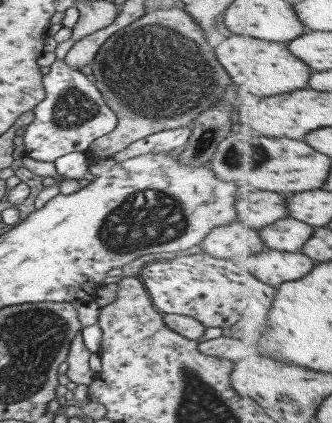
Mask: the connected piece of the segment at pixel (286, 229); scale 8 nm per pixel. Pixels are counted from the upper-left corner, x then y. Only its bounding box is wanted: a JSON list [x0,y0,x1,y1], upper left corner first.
[260,218,313,252]

